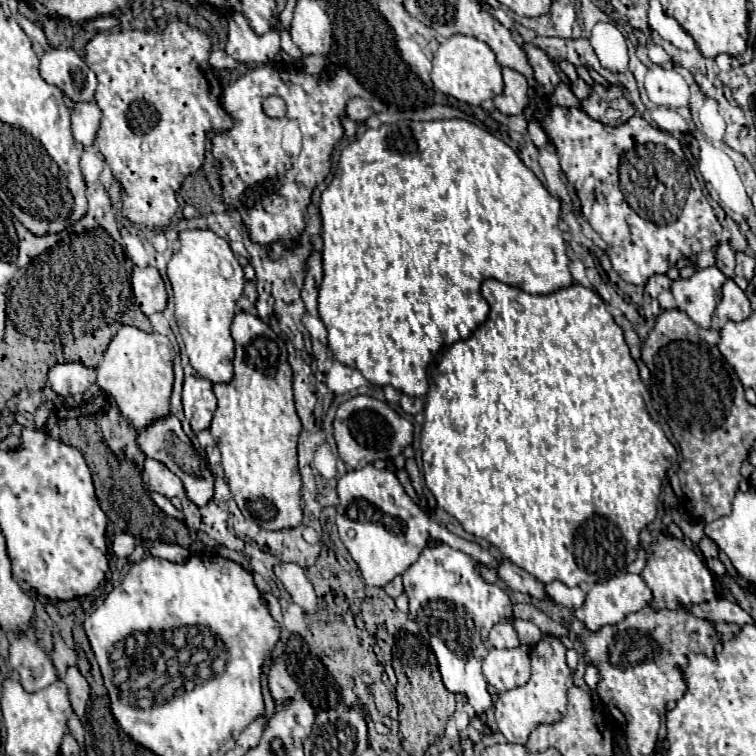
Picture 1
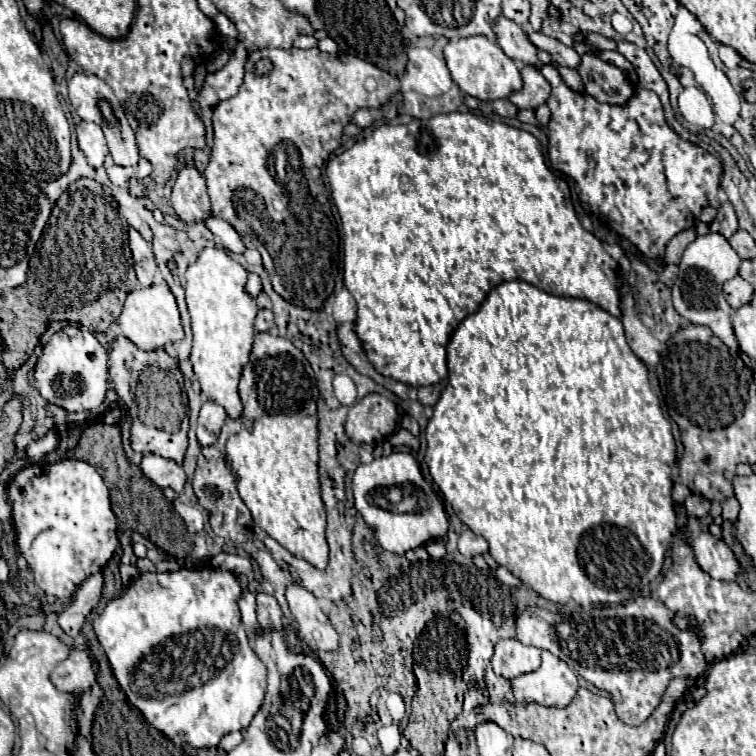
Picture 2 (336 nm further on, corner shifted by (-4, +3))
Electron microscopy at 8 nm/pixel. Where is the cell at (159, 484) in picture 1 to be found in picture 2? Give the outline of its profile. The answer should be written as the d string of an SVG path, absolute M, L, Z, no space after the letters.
M146 455L140 463L140 469L160 489L172 487L176 493L180 493L184 483L186 483L184 469L180 465L176 465L174 461L164 459L160 455Z

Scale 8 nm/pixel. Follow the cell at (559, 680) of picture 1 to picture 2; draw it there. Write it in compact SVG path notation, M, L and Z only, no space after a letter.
M542 651L542 665L526 675L512 679L516 703L540 703L546 707L568 707L578 691L576 673L558 657Z

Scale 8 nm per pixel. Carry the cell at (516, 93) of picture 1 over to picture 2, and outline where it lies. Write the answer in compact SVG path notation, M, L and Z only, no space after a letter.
M526 65L520 71L520 75L522 75L522 81L524 81L524 87L520 91L514 91L508 99L518 109L536 109L542 103L546 103L546 99L550 97L550 85L542 77L542 73L536 67Z

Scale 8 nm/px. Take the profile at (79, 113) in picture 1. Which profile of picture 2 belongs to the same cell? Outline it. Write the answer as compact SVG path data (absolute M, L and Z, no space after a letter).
M80 121L76 125L76 135L78 135L78 147L86 153L88 163L92 167L102 167L104 157L108 155L108 145L100 127L96 127L96 123Z

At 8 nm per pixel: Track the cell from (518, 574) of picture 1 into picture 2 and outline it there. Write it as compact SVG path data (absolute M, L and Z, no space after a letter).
M468 527L462 529L460 541L458 541L458 549L464 557L476 557L476 555L484 555L488 551L488 543L484 537L472 533Z

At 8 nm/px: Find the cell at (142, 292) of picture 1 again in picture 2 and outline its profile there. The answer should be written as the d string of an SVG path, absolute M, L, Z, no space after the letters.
M130 229L130 249L132 249L132 259L134 259L134 269L138 275L138 281L142 287L150 287L154 277L156 277L156 261L150 245L140 237L138 231Z

